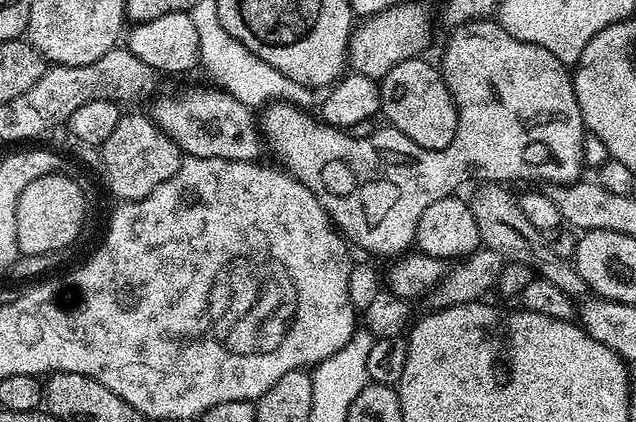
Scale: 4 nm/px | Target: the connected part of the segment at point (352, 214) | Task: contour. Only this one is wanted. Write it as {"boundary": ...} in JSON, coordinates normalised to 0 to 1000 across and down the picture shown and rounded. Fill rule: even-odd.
{"boundary":[[[756,45],[753,50],[736,50],[731,59],[715,62],[709,71],[711,90],[704,97],[704,109],[698,116],[698,154],[695,152],[695,171],[698,194],[703,197],[711,232],[717,246],[720,263],[720,310],[714,310],[714,329],[708,339],[708,348],[701,348],[695,358],[676,358],[657,348],[657,339],[651,339],[645,329],[638,329],[638,320],[632,320],[615,301],[602,301],[593,315],[585,315],[580,325],[553,325],[552,313],[527,306],[524,296],[511,296],[508,284],[489,277],[484,268],[476,268],[472,254],[459,244],[421,244],[414,251],[412,265],[407,270],[406,294],[409,301],[410,327],[425,351],[434,360],[434,372],[442,393],[465,429],[475,431],[491,460],[500,472],[500,481],[506,481],[506,491],[516,505],[516,514],[522,521],[530,545],[560,588],[560,583],[582,597],[610,609],[616,614],[638,600],[653,573],[657,524],[662,509],[676,491],[676,481],[689,481],[689,472],[712,464],[719,455],[722,438],[730,438],[734,429],[747,427],[748,434],[759,431],[785,431],[803,434],[802,429],[862,429],[863,441],[869,438],[896,438],[903,429],[914,427],[915,410],[912,398],[918,391],[918,325],[921,327],[921,308],[918,303],[918,284],[915,282],[915,263],[909,254],[909,235],[903,225],[903,206],[899,204],[899,173],[895,156],[890,156],[877,142],[871,130],[865,130],[865,121],[858,121],[858,111],[846,111],[840,102],[827,102],[808,92],[808,83],[802,83],[778,47]]]}

